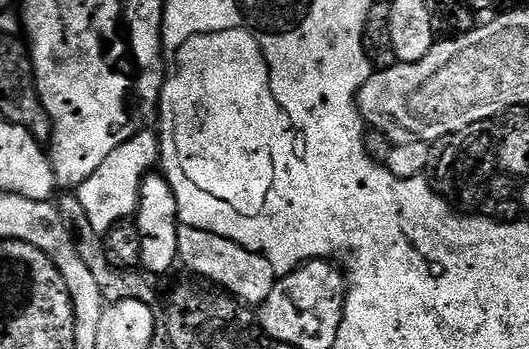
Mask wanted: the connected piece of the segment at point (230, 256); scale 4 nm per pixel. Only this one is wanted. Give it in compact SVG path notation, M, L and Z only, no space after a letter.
M178 225L177 235L179 236L177 257L180 265L182 267L185 265L191 273L214 282L217 285L214 287L220 288L250 308L260 307L261 303L267 300L267 296L271 296L271 288L275 288L279 276L263 256L223 236L215 236L215 232L203 232L203 228Z

